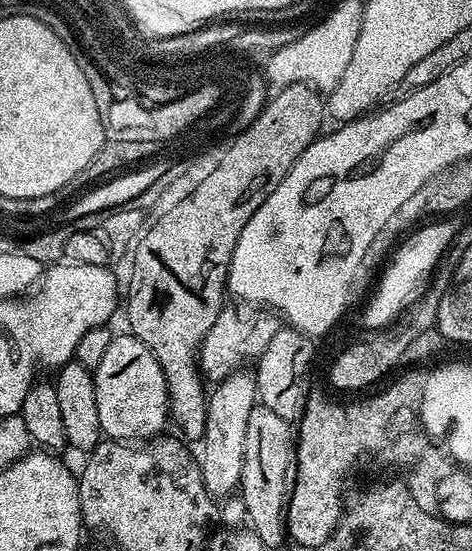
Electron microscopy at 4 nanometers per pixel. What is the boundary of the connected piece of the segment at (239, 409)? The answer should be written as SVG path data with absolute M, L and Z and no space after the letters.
M239 370L213 385L206 402L206 425L200 441L202 453L197 453L198 469L204 478L204 486L215 498L225 498L235 491L242 482L242 467L244 466L244 438L248 434L248 414L259 403L258 382L246 370Z

